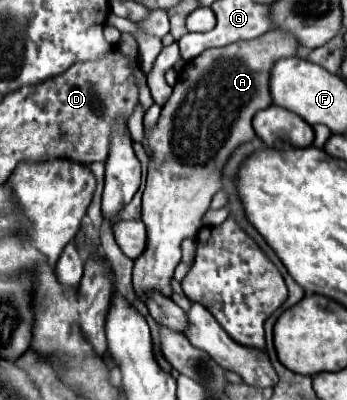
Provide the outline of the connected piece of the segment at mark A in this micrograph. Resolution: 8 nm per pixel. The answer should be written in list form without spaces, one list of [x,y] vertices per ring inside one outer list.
[[[268,31],[252,41],[238,41],[228,47],[208,49],[182,67],[178,83],[174,85],[170,99],[162,107],[158,123],[144,133],[144,145],[152,151],[152,155],[148,161],[146,189],[142,195],[142,221],[146,225],[148,243],[144,253],[134,261],[134,289],[140,297],[148,289],[158,289],[160,293],[170,297],[170,281],[182,255],[180,243],[200,231],[202,217],[208,211],[214,193],[222,187],[220,171],[226,159],[240,143],[254,139],[254,113],[272,105],[268,91],[268,75],[272,65],[282,57],[294,55],[298,55],[298,47],[296,43],[292,43],[292,39],[288,39],[288,35],[280,35],[280,31]]]

